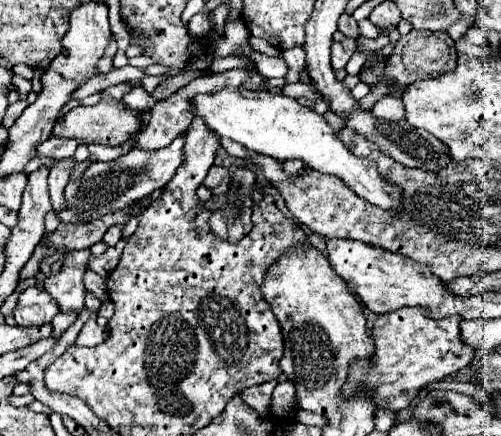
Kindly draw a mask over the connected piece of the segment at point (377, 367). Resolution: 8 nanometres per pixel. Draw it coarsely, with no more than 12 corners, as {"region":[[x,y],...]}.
{"region":[[422,306],[374,322],[372,364],[344,386],[402,410],[430,382],[472,362],[458,316]]}

